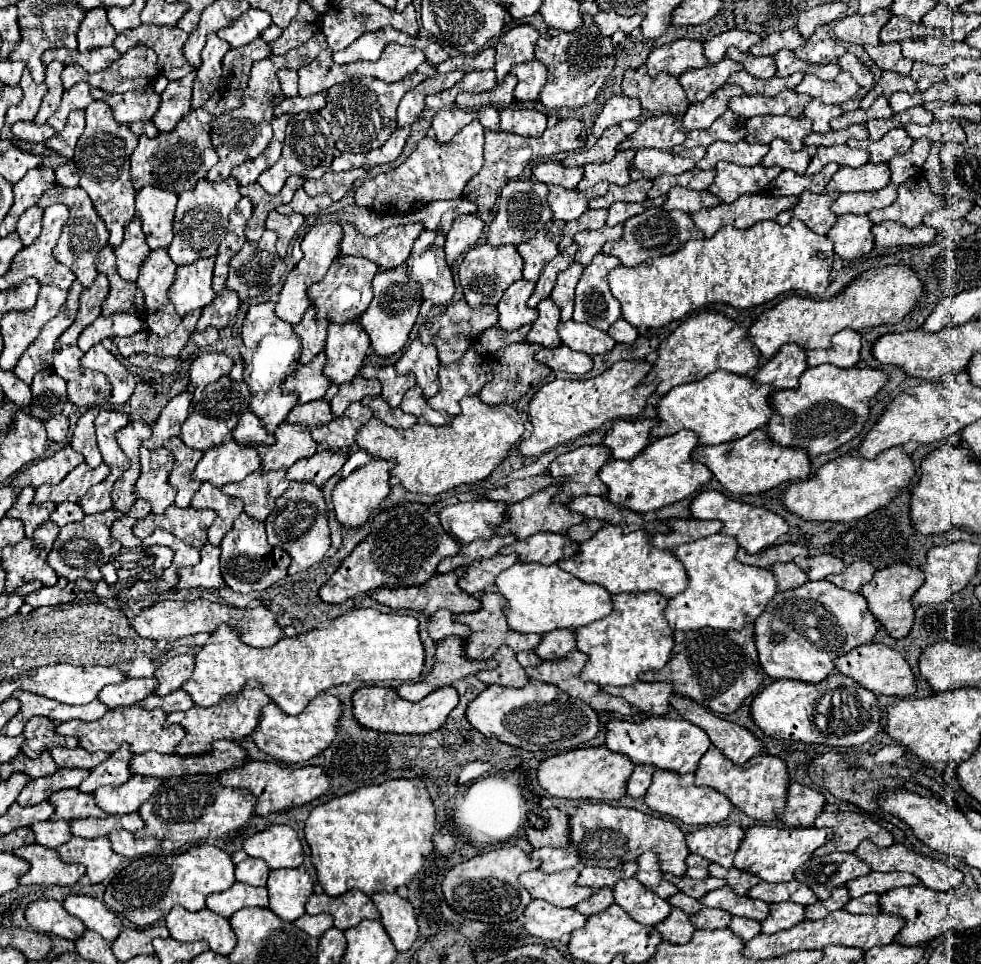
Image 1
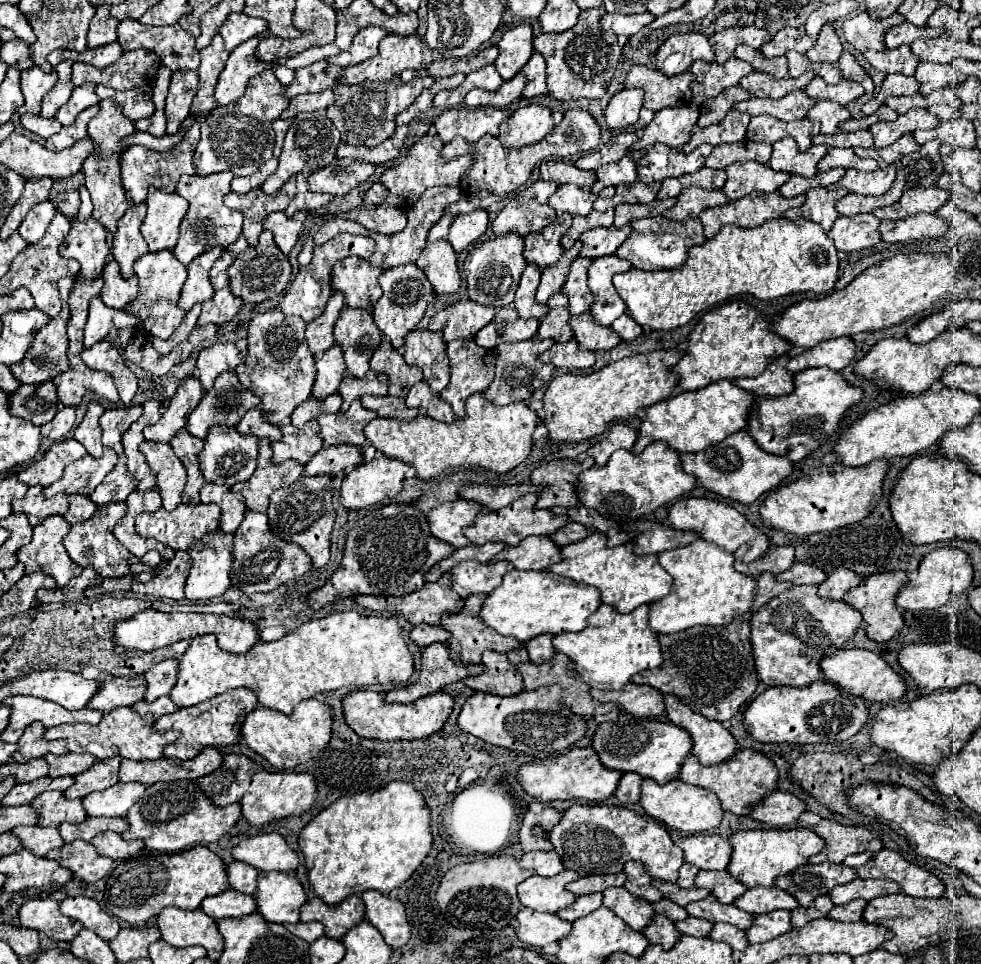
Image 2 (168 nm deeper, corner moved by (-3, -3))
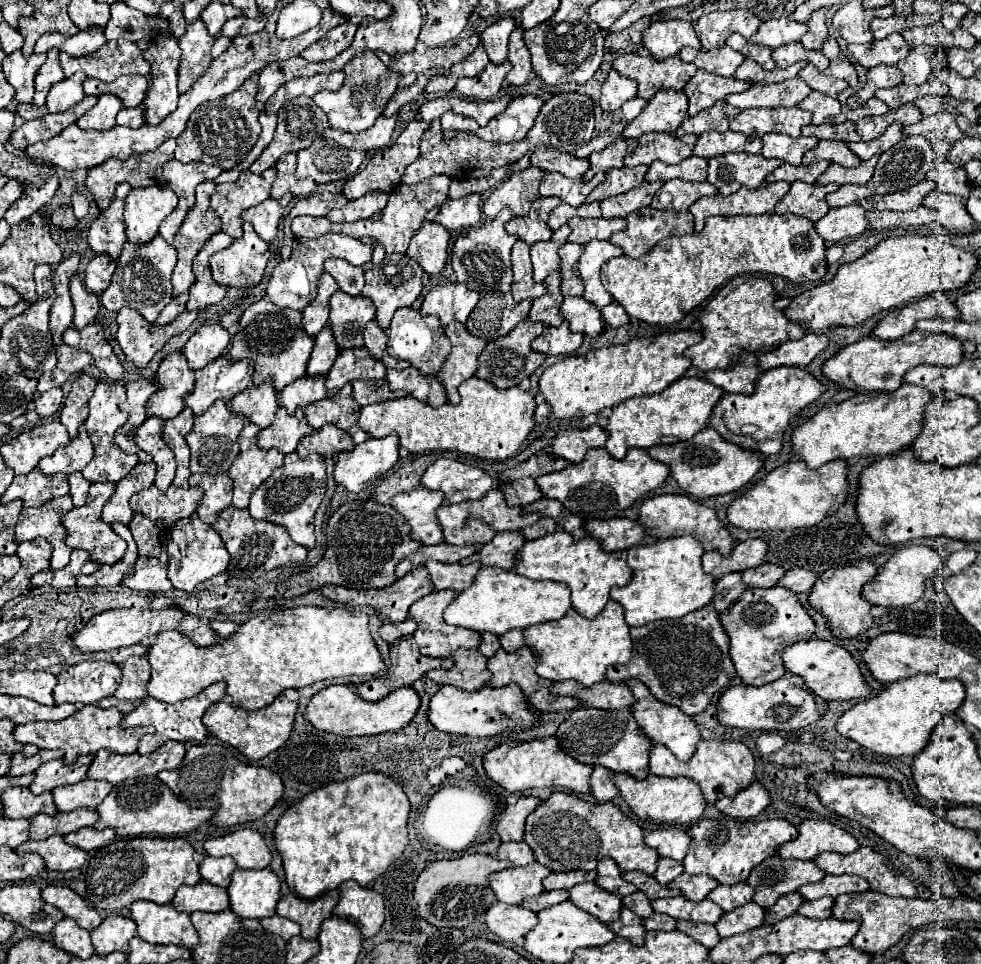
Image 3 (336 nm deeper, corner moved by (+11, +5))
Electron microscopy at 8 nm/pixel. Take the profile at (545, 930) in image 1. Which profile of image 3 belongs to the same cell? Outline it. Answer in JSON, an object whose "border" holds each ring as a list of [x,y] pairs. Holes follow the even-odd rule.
{"border":[[[502,902],[486,910],[486,926],[502,942],[520,942],[536,924],[536,914],[522,906],[508,906]]]}

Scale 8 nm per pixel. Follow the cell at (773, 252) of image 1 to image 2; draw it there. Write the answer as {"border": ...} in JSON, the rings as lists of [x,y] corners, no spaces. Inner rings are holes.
{"border":[[[776,218],[768,220],[754,230],[746,230],[740,226],[722,226],[720,232],[706,240],[700,246],[692,246],[688,250],[688,260],[682,268],[676,270],[656,270],[644,272],[630,268],[628,272],[614,274],[614,288],[626,304],[628,314],[640,326],[650,326],[652,330],[672,330],[690,322],[698,312],[722,304],[738,294],[752,294],[758,300],[774,300],[792,292],[814,292],[814,294],[830,294],[838,280],[838,250],[826,232],[810,220],[786,220]]]}

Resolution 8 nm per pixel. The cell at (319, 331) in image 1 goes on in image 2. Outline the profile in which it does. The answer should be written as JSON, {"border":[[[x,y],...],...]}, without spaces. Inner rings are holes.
{"border":[[[336,292],[330,296],[324,312],[316,320],[306,324],[306,342],[308,342],[308,348],[314,356],[320,356],[324,350],[334,346],[332,328],[338,320],[342,306],[344,306],[344,296],[340,292]]]}

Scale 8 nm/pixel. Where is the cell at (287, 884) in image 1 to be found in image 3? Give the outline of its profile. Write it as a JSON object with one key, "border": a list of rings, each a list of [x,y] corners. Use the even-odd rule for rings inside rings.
{"border":[[[236,870],[226,888],[230,910],[240,918],[266,918],[276,914],[280,900],[278,876],[270,870]]]}

